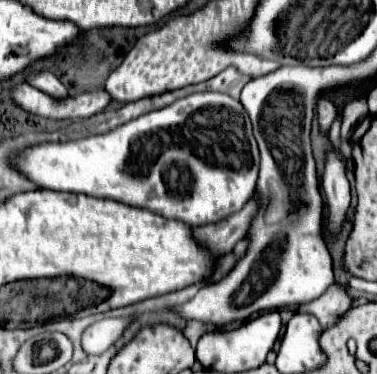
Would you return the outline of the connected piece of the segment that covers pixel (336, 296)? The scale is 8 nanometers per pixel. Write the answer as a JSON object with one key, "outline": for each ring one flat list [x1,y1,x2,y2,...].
{"outline":[[333,282,331,288,323,292,323,296,319,296,317,300,309,304,309,312,317,316,323,328,335,326,351,308,353,308,353,298,347,294,345,286,339,282]]}

